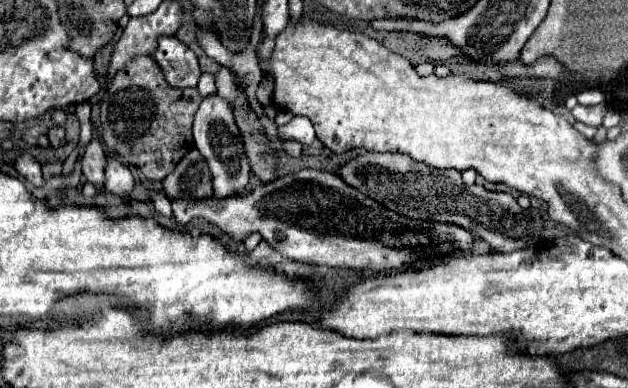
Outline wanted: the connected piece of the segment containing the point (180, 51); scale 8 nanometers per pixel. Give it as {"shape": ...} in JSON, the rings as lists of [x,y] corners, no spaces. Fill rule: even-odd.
{"shape":[[[175,36],[159,38],[159,52],[155,54],[155,60],[173,88],[197,86],[201,76],[197,56],[189,46],[179,42]]]}

